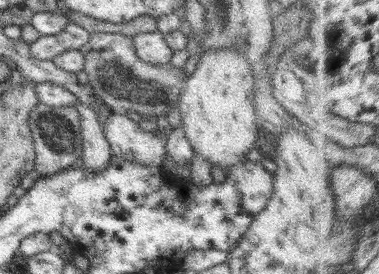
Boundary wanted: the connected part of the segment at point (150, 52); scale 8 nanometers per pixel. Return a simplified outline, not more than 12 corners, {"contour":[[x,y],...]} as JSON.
{"contour":[[158,31],[132,37],[148,64],[168,66],[174,50]]}

